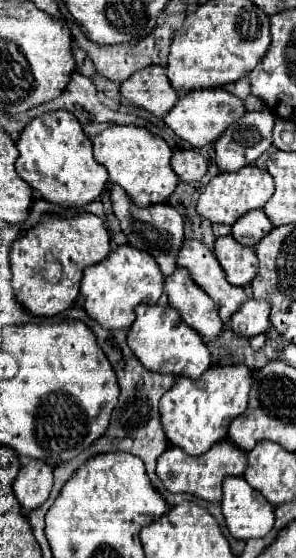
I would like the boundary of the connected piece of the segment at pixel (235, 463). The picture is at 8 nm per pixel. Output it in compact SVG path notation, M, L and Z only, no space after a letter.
M227 440L217 442L211 446L209 452L201 456L189 456L177 446L169 446L157 460L157 476L171 492L189 492L197 498L209 500L209 502L221 502L221 482L225 476L243 476L247 468L247 454L237 450Z

